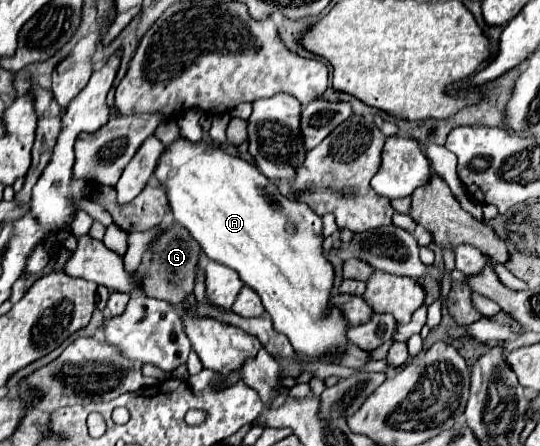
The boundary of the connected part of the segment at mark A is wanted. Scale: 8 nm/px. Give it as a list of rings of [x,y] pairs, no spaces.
[[[180,138],[170,144],[158,162],[154,178],[166,190],[174,220],[182,224],[194,236],[194,240],[198,240],[210,260],[238,272],[240,280],[260,296],[266,312],[272,316],[274,328],[288,336],[296,352],[302,352],[308,358],[318,358],[348,344],[348,324],[342,318],[342,312],[332,308],[328,314],[334,270],[332,264],[324,258],[322,250],[322,218],[314,214],[308,204],[288,200],[256,166],[242,158],[224,154],[220,148],[204,140],[188,142]]]

